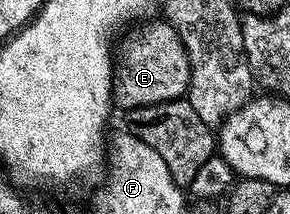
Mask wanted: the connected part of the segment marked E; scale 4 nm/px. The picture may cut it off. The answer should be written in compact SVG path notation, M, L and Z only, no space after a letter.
M142 21L129 28L134 30L127 31L125 39L122 42L120 39L119 42L119 53L115 58L113 100L125 112L134 110L136 106L185 98L189 88L191 68L187 60L187 50L179 40L179 32L175 32L170 22L149 21Z

